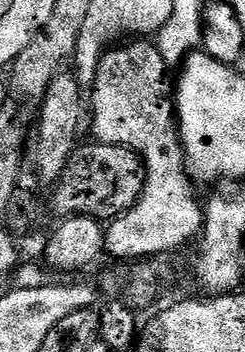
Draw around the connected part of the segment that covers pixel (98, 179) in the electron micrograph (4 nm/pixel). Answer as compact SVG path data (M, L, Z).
M91 141L88 147L76 146L75 151L69 157L69 165L63 170L63 178L59 180L55 191L55 207L64 211L64 216L89 215L100 221L110 221L118 215L124 215L141 197L147 180L147 164L143 162L142 155L131 151L127 147L114 147L108 143Z

